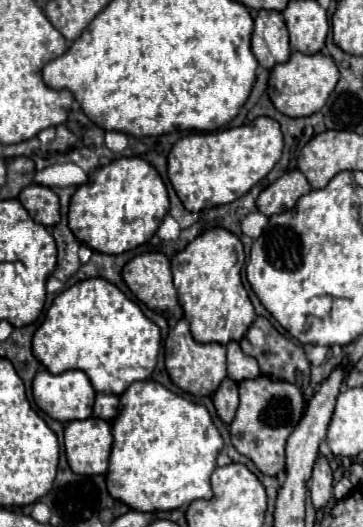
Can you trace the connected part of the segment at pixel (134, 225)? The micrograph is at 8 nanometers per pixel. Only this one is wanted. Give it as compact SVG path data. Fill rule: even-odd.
M122 157L116 159L96 171L90 173L88 181L84 185L80 185L76 189L76 193L72 195L70 201L70 211L68 211L68 227L72 227L74 237L88 245L90 249L98 251L98 253L106 253L106 255L120 255L124 251L136 249L138 245L146 243L158 229L158 225L162 223L164 215L168 213L168 193L166 187L160 179L160 175L156 173L156 169L138 159L138 157Z

